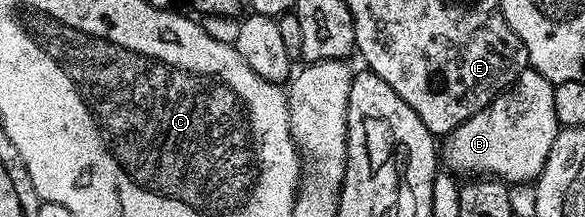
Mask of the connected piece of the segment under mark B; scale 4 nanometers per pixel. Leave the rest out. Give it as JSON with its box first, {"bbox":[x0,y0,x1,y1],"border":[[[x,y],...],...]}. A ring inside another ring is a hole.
{"bbox":[444,68,559,185],"border":[[[524,68],[512,86],[444,137],[444,167],[453,174],[462,172],[465,178],[496,178],[510,185],[536,181],[559,131],[554,87],[534,68]]]}

